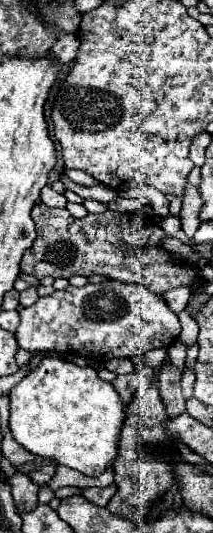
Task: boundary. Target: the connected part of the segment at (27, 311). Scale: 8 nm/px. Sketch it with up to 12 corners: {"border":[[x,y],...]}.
{"border":[[105,279],[19,309],[27,351],[109,361],[181,333],[163,297]]}

